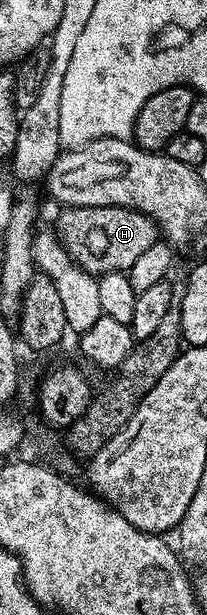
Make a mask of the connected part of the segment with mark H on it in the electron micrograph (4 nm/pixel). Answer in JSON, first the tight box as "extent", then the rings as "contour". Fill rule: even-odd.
{"extent":[56,206,160,276],"contour":[[[67,206],[61,212],[56,227],[57,238],[75,264],[95,276],[112,270],[129,271],[136,259],[160,238],[155,222],[139,210],[123,206]]]}

